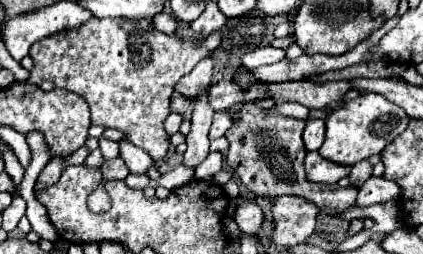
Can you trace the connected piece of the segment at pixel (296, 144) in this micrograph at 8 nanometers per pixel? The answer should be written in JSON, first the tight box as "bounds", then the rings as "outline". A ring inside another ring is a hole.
{"bounds":[225,104,357,210],"outline":[[[243,104],[233,114],[233,126],[225,132],[229,140],[229,150],[225,164],[237,172],[241,184],[245,184],[257,196],[299,196],[307,198],[319,208],[345,210],[355,206],[357,188],[341,188],[339,184],[313,184],[305,180],[303,158],[307,154],[303,146],[303,128],[305,122],[289,118],[283,114],[267,114],[257,104]]]}

